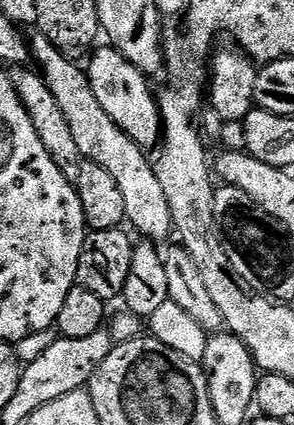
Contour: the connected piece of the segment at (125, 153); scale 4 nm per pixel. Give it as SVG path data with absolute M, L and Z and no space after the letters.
M39 32L30 33L27 38L31 51L32 61L42 78L45 79L47 88L55 95L55 100L59 100L59 109L63 116L67 116L67 124L71 127L71 133L75 144L79 147L82 159L86 162L99 164L99 168L104 168L113 179L115 184L123 191L123 204L125 205L125 216L128 225L133 225L141 233L142 239L154 244L161 244L168 234L174 233L173 221L171 220L171 208L167 204L167 196L163 192L163 187L159 184L154 163L149 162L146 151L135 140L127 137L121 129L103 112L103 107L99 105L99 100L95 100L95 92L89 83L88 73L81 70L74 59L63 56Z

